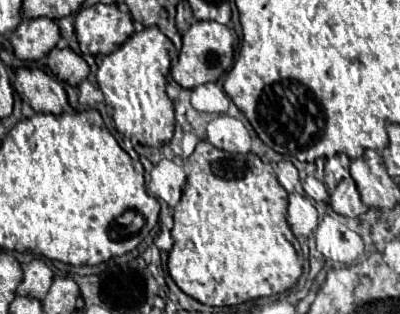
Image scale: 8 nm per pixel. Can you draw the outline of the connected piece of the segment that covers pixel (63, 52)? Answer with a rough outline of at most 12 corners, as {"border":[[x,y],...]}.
{"border":[[55,47],[47,65],[59,81],[77,87],[89,75],[85,59]]}

